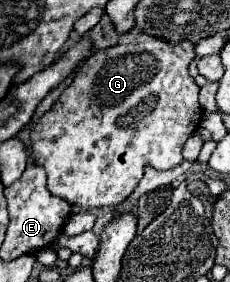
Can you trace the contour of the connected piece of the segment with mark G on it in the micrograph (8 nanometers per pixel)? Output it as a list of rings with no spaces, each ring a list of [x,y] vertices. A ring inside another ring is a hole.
[[[132,28],[132,32],[126,32],[124,36],[120,36],[120,42],[112,48],[106,50],[98,50],[94,52],[74,74],[70,86],[64,88],[64,92],[60,94],[60,98],[54,102],[54,106],[40,116],[36,128],[30,134],[30,148],[32,148],[32,160],[36,166],[42,166],[46,170],[48,176],[48,190],[54,196],[62,196],[64,200],[68,200],[72,206],[80,206],[80,208],[102,208],[102,206],[116,206],[120,202],[124,202],[134,188],[138,186],[138,182],[144,176],[144,170],[150,166],[154,170],[170,170],[176,164],[182,162],[182,146],[184,142],[192,136],[192,132],[198,128],[200,120],[202,120],[202,110],[198,104],[198,86],[196,82],[188,76],[188,64],[194,58],[194,44],[188,40],[180,40],[180,44],[168,44],[166,40],[156,40],[156,36],[148,36],[144,32],[136,32],[136,28]]]

